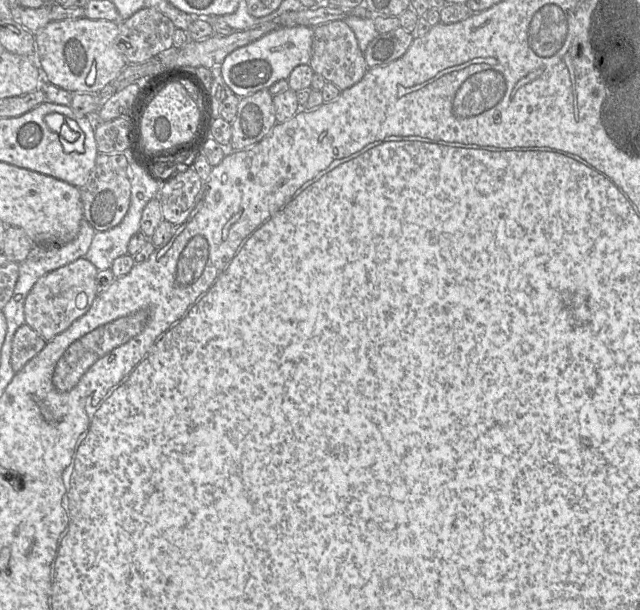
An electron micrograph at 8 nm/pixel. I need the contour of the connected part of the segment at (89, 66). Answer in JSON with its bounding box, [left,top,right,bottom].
[33,17,127,94]

